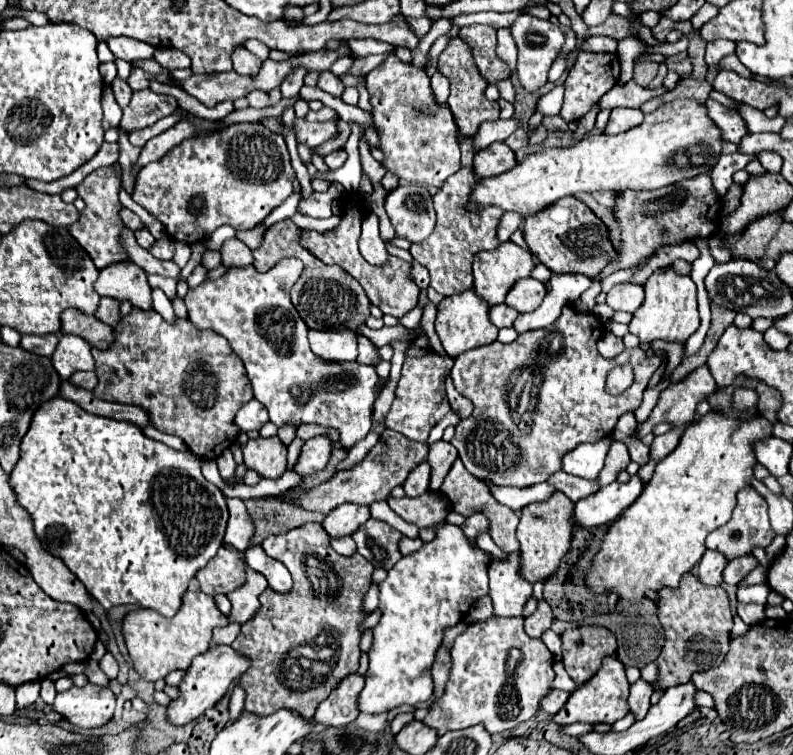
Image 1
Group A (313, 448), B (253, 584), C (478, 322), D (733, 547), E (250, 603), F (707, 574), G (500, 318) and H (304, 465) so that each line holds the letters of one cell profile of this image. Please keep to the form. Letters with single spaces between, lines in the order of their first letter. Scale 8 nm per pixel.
A H
B E
C
D
F
G

